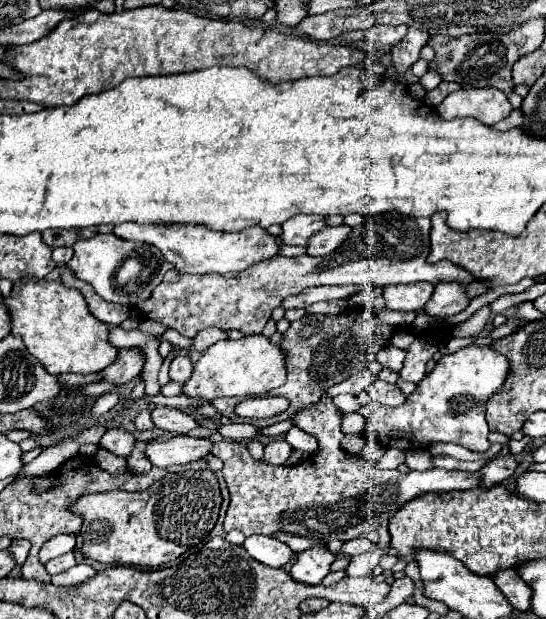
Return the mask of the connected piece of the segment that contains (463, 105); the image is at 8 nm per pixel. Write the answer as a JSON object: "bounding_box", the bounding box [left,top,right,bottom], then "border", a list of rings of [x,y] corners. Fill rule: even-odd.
{"bounding_box":[437,88,513,126],"border":[[[469,88],[449,94],[439,106],[437,112],[443,120],[473,116],[479,122],[493,126],[499,120],[507,118],[513,106],[507,96],[497,88]]]}

